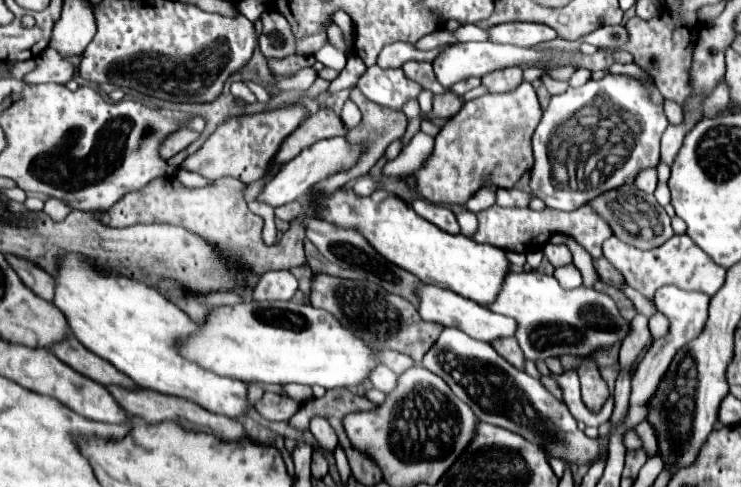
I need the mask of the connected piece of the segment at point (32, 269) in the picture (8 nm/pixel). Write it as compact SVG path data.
M7 258L7 260L15 268L21 282L27 288L31 288L31 292L35 292L43 300L49 300L49 302L53 300L53 296L55 296L55 280L45 270L39 270L37 266L31 266L31 262L23 262L23 258Z

